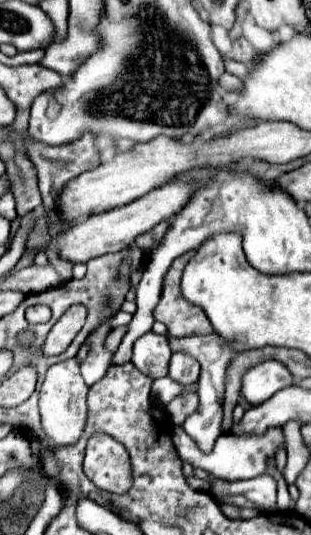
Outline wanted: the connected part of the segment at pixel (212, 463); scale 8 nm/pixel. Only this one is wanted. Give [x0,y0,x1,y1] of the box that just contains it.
[172,426,286,480]

